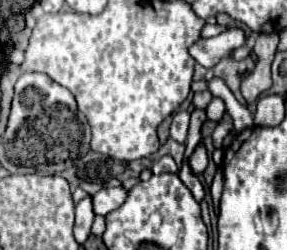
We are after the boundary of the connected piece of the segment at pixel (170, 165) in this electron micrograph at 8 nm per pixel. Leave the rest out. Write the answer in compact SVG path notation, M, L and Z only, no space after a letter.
M165 155L153 164L153 166L151 167L151 171L152 174L155 175L159 175L165 172L178 174L179 168L171 156Z

